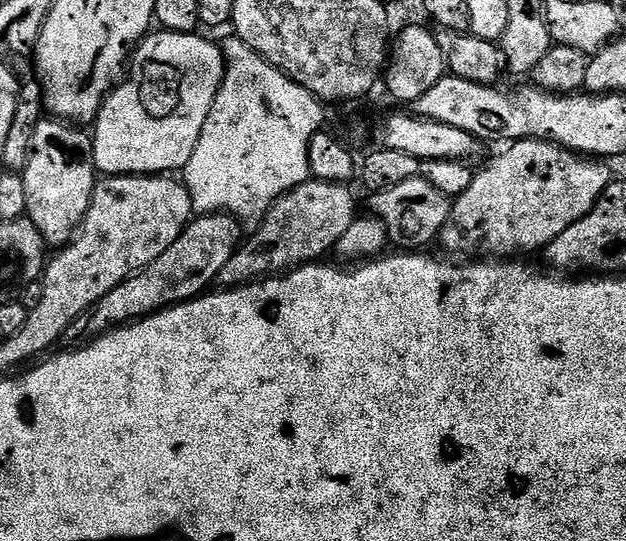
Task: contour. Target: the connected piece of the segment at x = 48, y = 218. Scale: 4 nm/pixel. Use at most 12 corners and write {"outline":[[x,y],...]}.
{"outline":[[44,118],[22,173],[49,249],[72,241],[96,189],[93,137]]}

